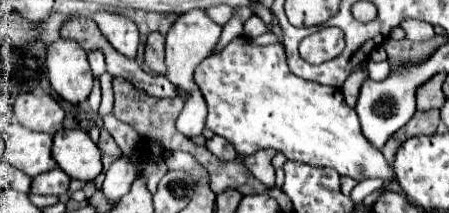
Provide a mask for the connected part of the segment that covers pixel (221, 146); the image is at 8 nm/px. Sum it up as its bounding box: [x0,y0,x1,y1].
[206,136,237,162]

